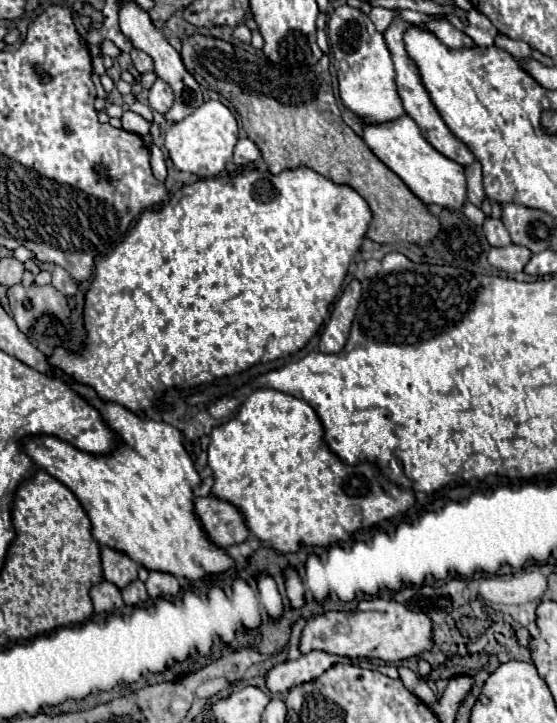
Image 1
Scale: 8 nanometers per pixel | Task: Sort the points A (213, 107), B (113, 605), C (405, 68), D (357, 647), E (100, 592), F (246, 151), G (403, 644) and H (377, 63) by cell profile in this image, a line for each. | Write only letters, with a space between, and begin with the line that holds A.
A
B E
C
D G
F
H

